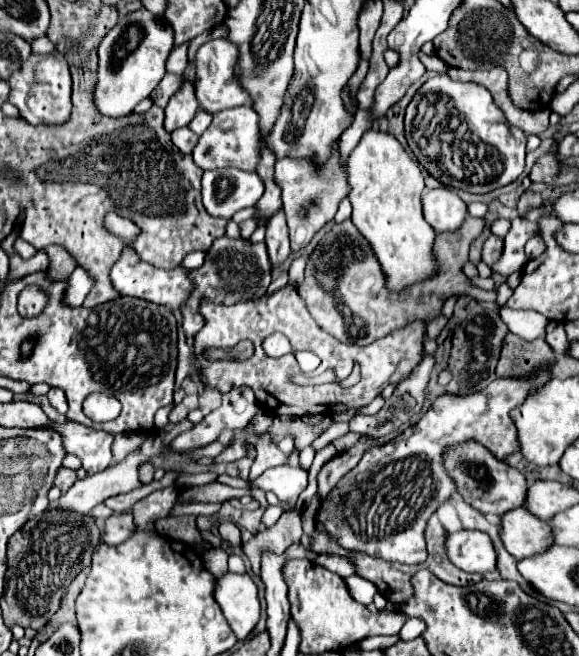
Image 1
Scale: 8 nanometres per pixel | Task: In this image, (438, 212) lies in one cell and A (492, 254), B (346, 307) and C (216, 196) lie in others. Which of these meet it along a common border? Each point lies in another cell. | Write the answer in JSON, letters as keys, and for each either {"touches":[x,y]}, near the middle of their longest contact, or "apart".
{"A":"apart","B":{"touches":[452,230]},"C":"apart"}

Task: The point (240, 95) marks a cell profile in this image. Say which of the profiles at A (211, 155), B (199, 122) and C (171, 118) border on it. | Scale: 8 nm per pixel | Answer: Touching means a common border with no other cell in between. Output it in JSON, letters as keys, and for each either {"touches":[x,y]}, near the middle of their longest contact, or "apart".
{"A":{"touches":[233,107]},"B":{"touches":[206,110]},"C":{"touches":[196,97]}}

